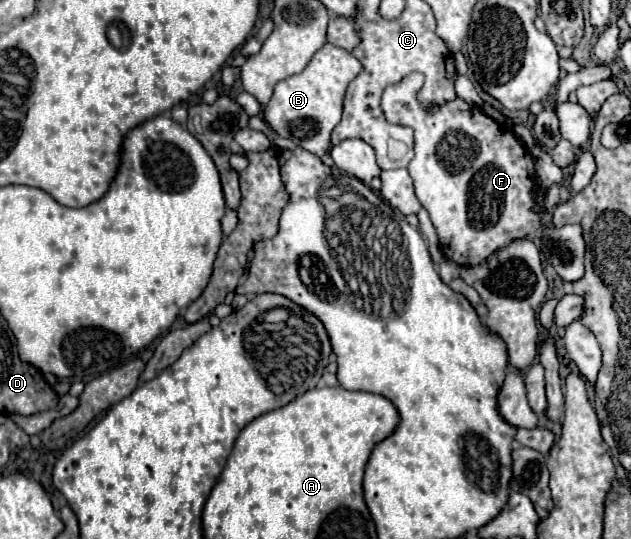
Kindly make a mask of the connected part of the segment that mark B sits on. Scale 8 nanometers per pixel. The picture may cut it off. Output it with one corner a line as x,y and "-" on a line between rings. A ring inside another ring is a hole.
326,43
316,51
302,73
292,75
274,87
274,95
262,111
264,121
280,137
286,137
294,141
294,145
324,157
324,153
330,149
330,133
342,117
344,91
360,69
360,61
350,51

